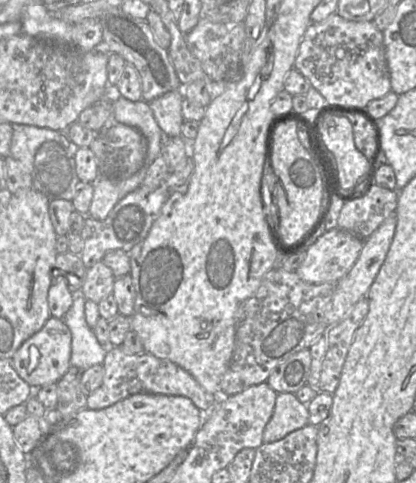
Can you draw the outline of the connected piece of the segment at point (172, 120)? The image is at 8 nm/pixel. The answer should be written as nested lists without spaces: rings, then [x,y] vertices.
[[[175,90],[149,102],[156,122],[167,136],[181,136],[181,127],[185,120],[182,115],[183,99],[183,90]]]

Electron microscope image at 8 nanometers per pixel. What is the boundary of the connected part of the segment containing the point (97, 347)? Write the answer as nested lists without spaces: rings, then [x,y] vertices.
[[[85,297],[74,298],[71,307],[63,317],[72,336],[70,365],[81,370],[103,364],[107,353],[86,322],[85,301]]]

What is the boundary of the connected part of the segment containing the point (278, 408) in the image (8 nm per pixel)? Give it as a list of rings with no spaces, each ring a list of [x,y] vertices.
[[[278,393],[273,414],[264,428],[263,443],[278,441],[290,432],[303,428],[308,424],[309,411],[307,405],[301,403],[294,393]]]

